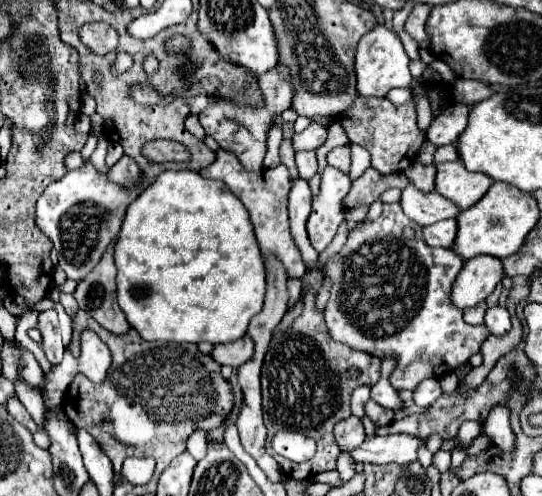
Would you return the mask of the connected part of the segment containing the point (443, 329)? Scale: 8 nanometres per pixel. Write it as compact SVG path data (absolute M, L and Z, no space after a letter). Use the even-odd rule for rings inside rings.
M385 203L381 217L375 219L375 221L361 221L361 223L349 233L345 247L343 247L337 255L329 257L327 263L323 265L323 277L329 277L329 279L331 279L329 301L327 301L327 307L325 307L325 311L323 311L327 329L329 329L329 335L331 335L335 341L339 341L339 343L345 343L345 345L349 345L349 347L353 347L353 349L365 351L365 353L369 353L369 355L377 355L377 357L387 355L387 357L397 359L397 365L395 365L395 369L393 369L393 373L391 373L391 377L389 377L391 385L393 385L397 391L401 391L401 389L415 389L423 379L429 379L429 377L441 379L443 375L455 371L459 365L467 363L467 359L469 359L471 355L479 353L481 343L483 343L483 341L487 339L487 335L489 335L489 331L487 331L485 325L473 327L473 325L465 323L465 321L463 321L463 311L451 303L451 287L453 287L453 283L455 283L455 279L457 279L461 267L463 267L463 259L459 259L459 255L455 255L455 251L443 249L443 247L429 247L429 245L423 241L421 225L417 225L417 223L411 221L411 219L407 219L405 213L401 211L399 203ZM405 227L413 227L413 229L415 229L415 239L403 239L403 229L405 229Z

